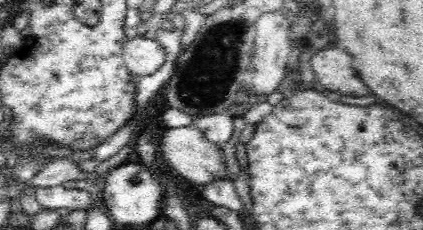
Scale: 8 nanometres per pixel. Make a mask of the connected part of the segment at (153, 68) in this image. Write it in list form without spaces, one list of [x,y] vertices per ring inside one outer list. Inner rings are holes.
[[[144,36],[128,39],[122,54],[130,72],[139,78],[157,72],[166,57],[163,45],[157,39]]]

